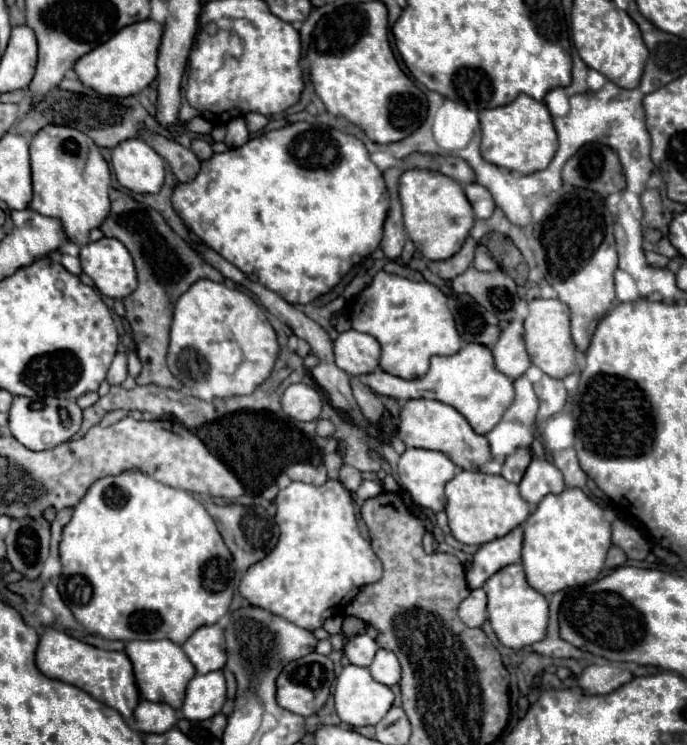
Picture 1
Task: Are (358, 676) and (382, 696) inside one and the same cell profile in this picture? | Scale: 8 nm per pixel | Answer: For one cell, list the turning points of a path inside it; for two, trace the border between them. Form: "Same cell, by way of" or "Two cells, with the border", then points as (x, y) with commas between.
Same cell, by way of (367, 692)

